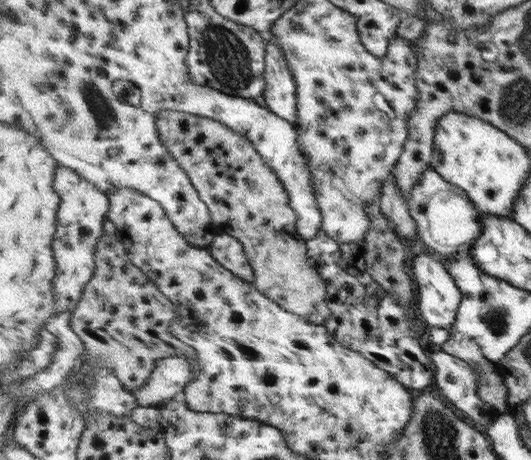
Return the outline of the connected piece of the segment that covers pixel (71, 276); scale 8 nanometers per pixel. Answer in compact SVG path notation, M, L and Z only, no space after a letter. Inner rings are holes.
M58 166L54 188L61 196L58 210L58 229L53 242L57 260L57 278L54 279L54 298L58 313L75 311L90 280L97 271L97 244L104 236L104 222L109 217L111 200L108 194L78 175L78 172Z

